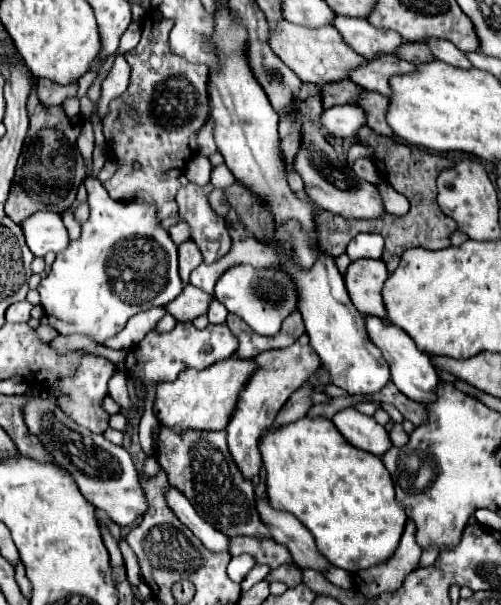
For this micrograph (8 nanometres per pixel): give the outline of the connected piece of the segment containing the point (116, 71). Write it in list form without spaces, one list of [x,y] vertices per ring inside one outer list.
[[[120,55],[120,57],[114,59],[112,69],[110,69],[108,77],[102,81],[102,87],[100,87],[100,99],[98,99],[98,119],[100,121],[108,115],[110,101],[126,91],[128,77],[130,77],[130,67],[126,65],[124,57]]]

